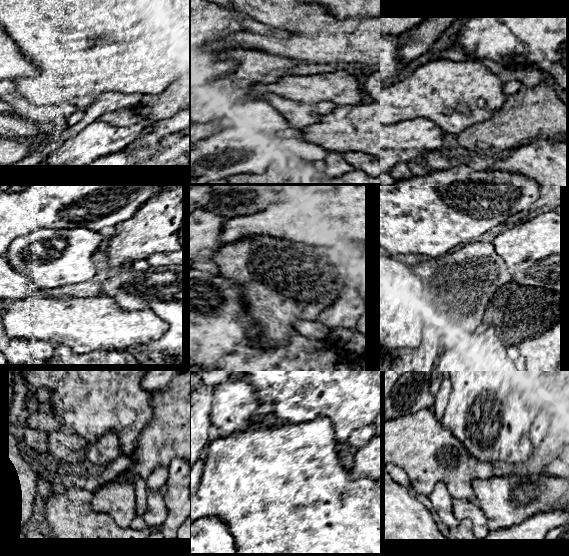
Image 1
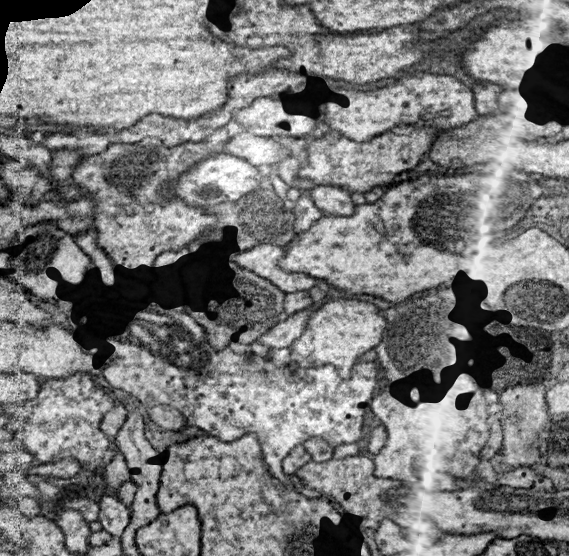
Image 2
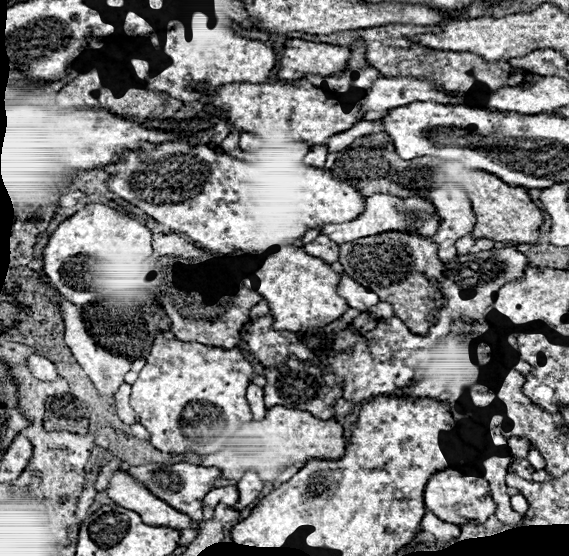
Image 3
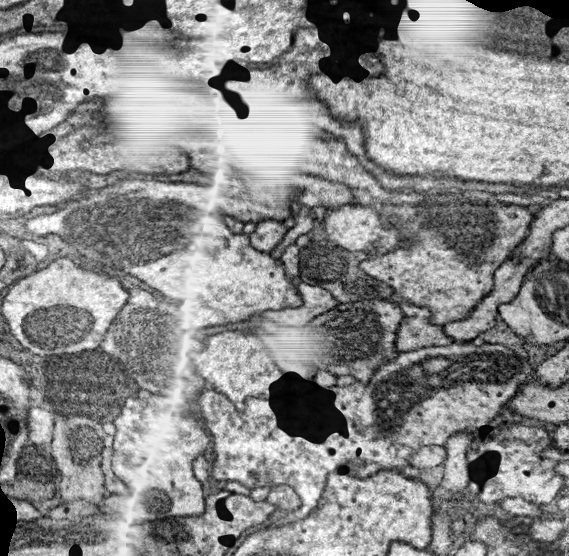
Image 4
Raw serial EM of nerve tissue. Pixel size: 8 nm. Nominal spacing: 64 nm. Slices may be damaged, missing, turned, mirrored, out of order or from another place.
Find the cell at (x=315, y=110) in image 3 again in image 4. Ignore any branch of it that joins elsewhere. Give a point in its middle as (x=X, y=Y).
(x=248, y=199)

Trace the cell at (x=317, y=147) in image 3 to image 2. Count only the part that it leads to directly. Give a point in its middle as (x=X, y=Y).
(x=307, y=214)

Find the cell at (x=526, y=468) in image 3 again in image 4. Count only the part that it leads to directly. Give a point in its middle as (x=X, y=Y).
(x=470, y=555)

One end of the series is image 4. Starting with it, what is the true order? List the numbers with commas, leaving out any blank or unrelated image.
4, 2, 1, 3

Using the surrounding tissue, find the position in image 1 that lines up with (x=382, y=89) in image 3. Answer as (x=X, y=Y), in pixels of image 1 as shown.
(x=254, y=109)

